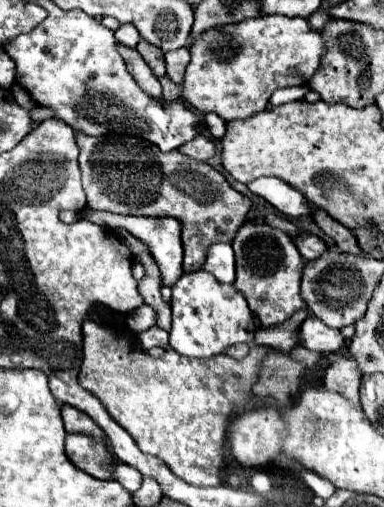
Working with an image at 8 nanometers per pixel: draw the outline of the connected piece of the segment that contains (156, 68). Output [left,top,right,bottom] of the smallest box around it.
[135,39,165,77]

